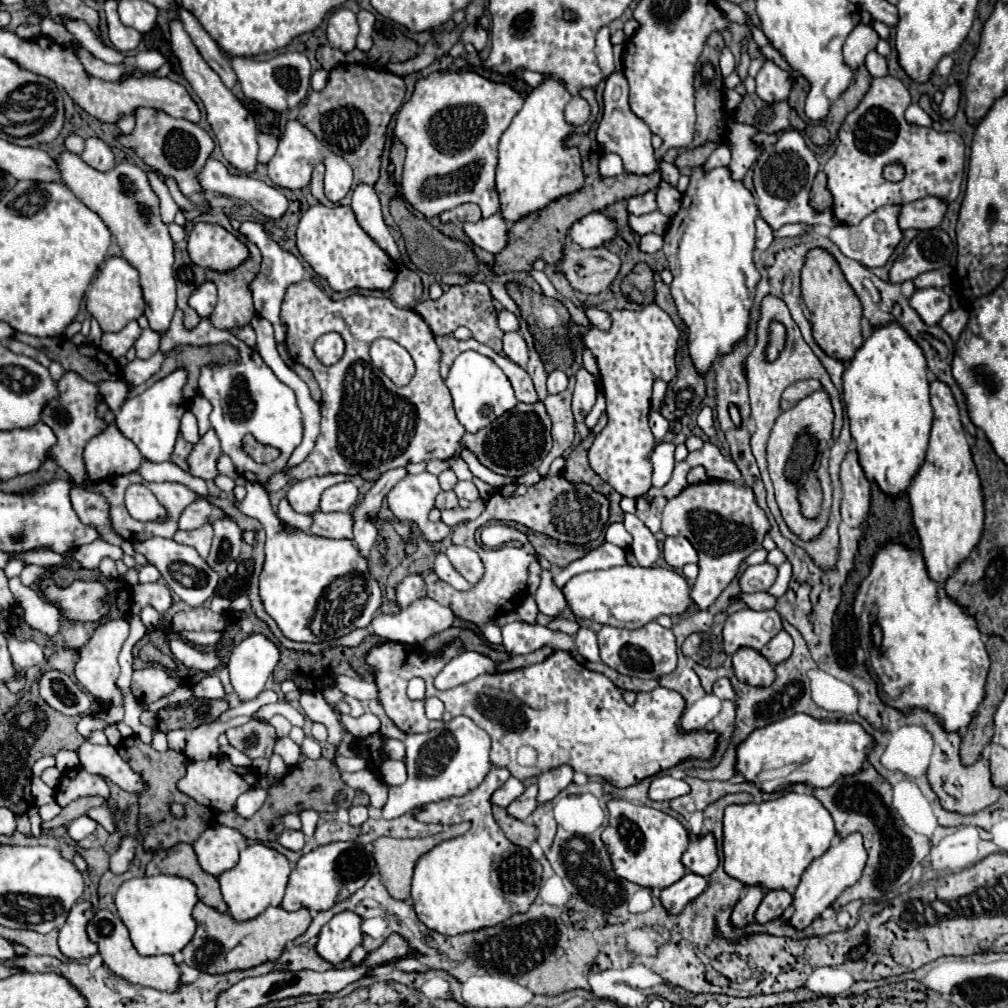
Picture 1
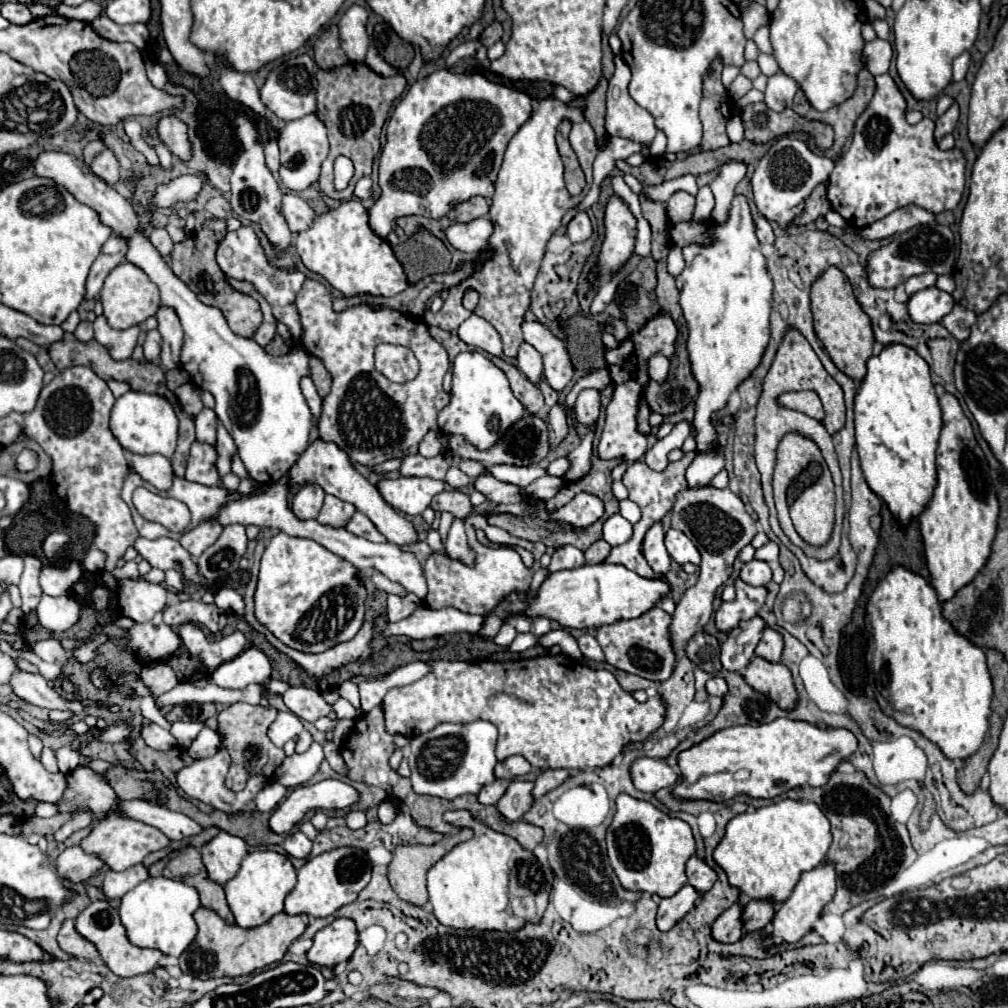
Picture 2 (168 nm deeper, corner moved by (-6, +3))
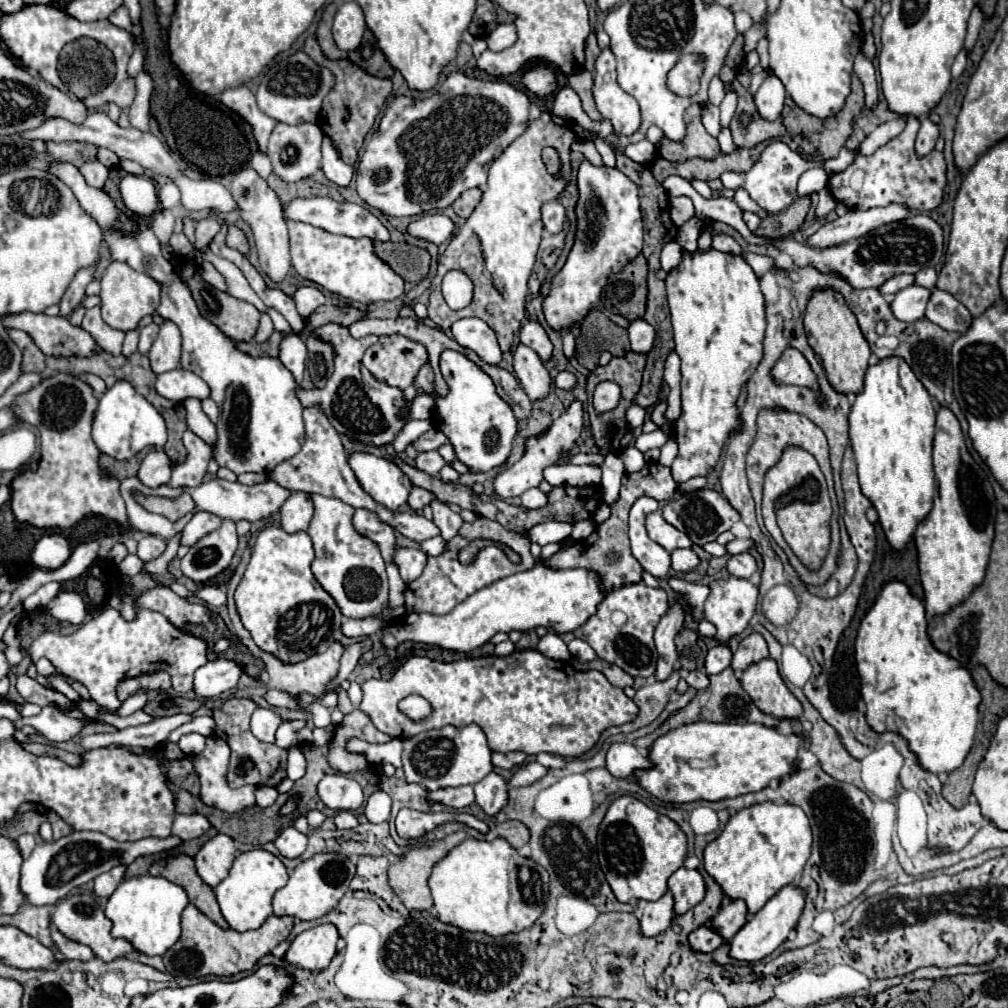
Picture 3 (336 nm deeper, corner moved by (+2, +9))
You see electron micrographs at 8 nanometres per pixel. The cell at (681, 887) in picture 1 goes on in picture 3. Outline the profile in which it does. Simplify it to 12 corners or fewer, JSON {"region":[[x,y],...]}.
{"region":[[670,893],[646,903],[640,929],[656,937],[674,919]]}

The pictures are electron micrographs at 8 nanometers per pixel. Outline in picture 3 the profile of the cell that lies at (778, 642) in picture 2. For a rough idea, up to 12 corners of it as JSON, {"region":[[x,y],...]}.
{"region":[[750,633],[734,651],[730,667],[744,671],[768,657],[764,637]]}

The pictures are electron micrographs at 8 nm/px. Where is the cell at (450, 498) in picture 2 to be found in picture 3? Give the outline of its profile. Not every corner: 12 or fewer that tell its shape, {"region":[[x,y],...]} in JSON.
{"region":[[412,487],[408,505],[414,511],[428,505],[434,495],[422,487]]}

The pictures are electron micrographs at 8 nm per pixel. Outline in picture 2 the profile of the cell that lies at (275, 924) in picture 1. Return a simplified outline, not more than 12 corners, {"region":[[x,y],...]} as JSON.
{"region":[[196,909],[180,969],[250,975],[282,961],[308,927],[284,911],[252,929]]}

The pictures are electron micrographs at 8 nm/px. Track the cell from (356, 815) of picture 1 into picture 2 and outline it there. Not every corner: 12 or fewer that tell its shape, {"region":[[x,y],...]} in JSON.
{"region":[[350,811],[346,823],[350,829],[366,825],[364,811]]}

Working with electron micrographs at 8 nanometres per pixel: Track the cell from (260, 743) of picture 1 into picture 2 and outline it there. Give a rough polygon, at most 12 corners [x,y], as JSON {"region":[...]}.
{"region":[[234,703],[218,713],[232,791],[246,769],[272,779],[286,757],[266,735],[274,707]]}

